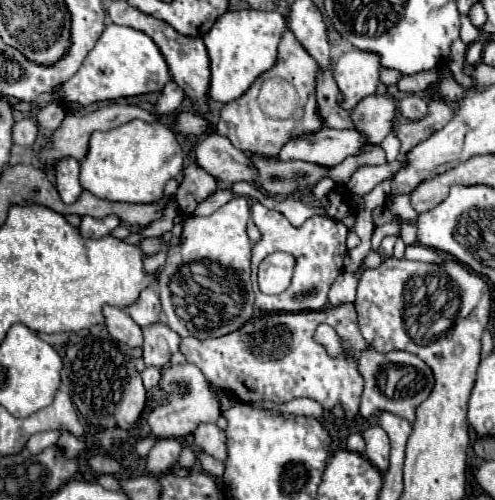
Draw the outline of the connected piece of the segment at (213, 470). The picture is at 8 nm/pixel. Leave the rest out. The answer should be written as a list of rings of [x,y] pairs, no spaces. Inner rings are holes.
[[[197,455],[197,459],[201,461],[201,467],[203,467],[203,471],[207,471],[209,475],[213,475],[213,477],[217,477],[217,479],[221,479],[223,477],[223,463],[221,461],[217,461],[217,459],[213,459],[211,455]]]

